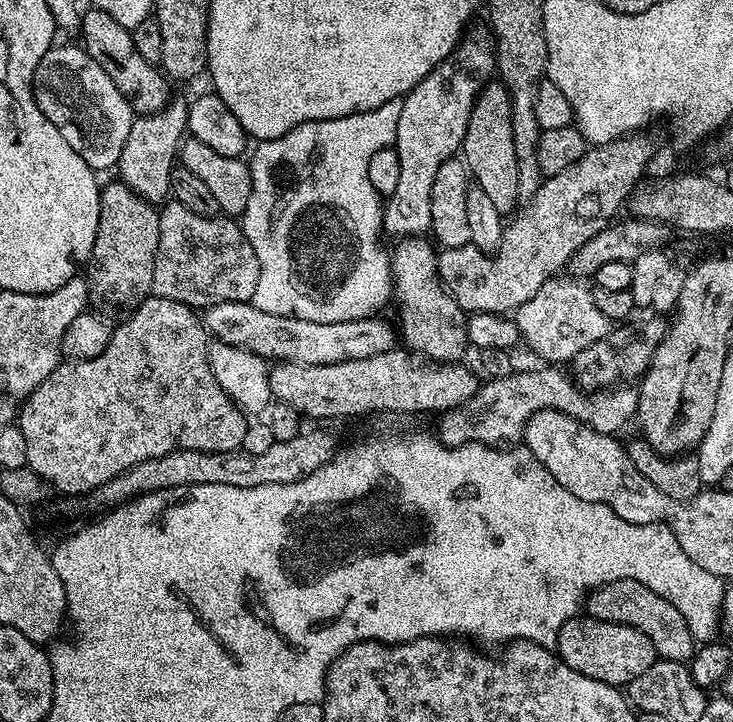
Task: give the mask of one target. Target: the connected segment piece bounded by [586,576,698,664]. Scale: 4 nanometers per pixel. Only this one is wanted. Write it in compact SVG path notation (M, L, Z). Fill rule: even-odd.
M619 576L614 582L606 582L593 588L586 596L587 615L602 622L614 622L634 626L650 638L657 657L661 660L673 660L679 664L691 661L698 647L698 641L690 634L686 626L683 607L679 603L671 604L669 597L655 591L653 586L636 576Z

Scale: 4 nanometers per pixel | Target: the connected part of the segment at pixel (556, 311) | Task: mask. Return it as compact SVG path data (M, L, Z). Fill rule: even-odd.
M557 274L547 280L542 290L538 290L534 298L530 298L530 302L522 302L522 306L514 312L521 341L526 345L540 340L536 352L544 359L541 361L551 362L556 366L563 365L563 360L564 363L570 362L574 354L586 350L586 346L594 346L594 342L598 342L598 338L606 338L610 330L606 314L602 314L602 310L598 310L594 303L592 288L579 279L563 280L564 278Z

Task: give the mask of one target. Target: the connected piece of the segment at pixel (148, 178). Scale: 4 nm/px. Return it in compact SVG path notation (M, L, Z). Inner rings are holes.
M169 99L168 105L157 112L137 115L126 137L126 146L118 158L115 171L134 194L153 202L160 202L169 195L171 172L178 164L178 153L188 130L189 101ZM161 199L161 200L160 200Z

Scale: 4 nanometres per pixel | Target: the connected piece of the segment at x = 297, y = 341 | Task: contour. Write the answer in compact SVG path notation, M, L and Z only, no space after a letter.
M222 302L203 309L202 323L208 329L209 337L226 342L230 346L245 348L263 356L268 362L287 362L289 364L333 364L358 358L370 358L386 350L397 347L398 332L384 320L365 318L347 320L333 324L319 324L303 320L291 314L279 316L266 314L252 303Z

